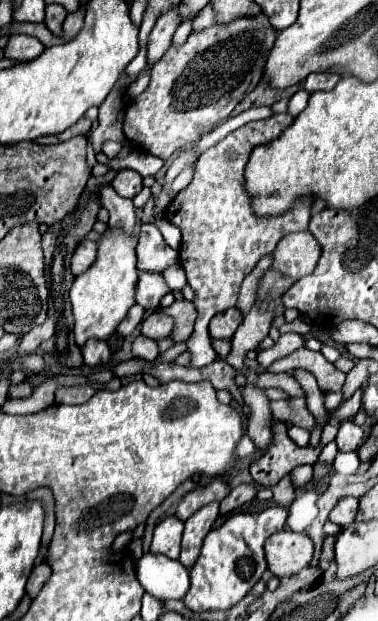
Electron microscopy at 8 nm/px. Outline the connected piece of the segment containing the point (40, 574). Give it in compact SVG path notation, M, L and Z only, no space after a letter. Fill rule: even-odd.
M39 564L39 566L33 568L33 572L31 572L29 580L27 580L27 586L25 586L25 592L27 592L29 598L37 596L37 592L41 590L41 586L49 578L49 574L51 574L51 568L47 564Z

